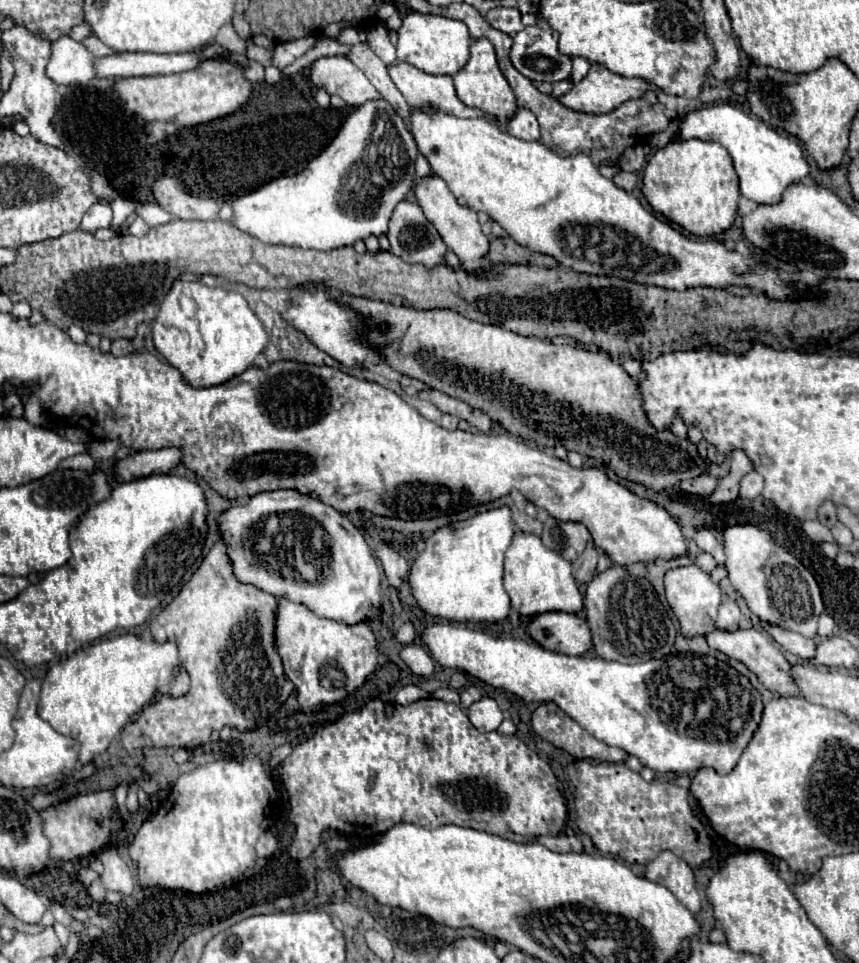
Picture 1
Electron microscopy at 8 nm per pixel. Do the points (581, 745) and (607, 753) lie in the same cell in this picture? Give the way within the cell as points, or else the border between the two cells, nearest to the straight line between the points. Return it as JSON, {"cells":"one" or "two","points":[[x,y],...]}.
{"cells":"one","points":[[594,744]]}

